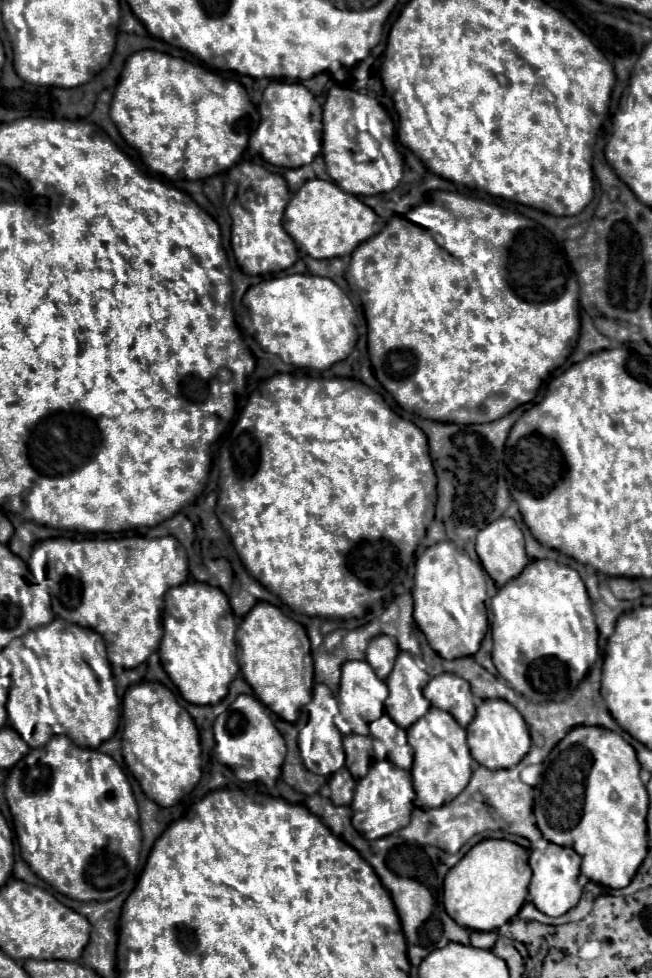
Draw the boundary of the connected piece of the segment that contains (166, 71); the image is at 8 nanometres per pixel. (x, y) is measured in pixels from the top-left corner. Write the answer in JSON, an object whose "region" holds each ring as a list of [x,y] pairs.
{"region":[[[156,50],[134,52],[122,70],[120,84],[110,104],[110,118],[118,126],[124,140],[140,150],[144,162],[154,172],[168,180],[202,180],[236,164],[248,144],[248,136],[260,124],[258,110],[248,98],[246,88],[240,82],[226,80],[200,64],[192,64],[182,58],[174,58]]]}

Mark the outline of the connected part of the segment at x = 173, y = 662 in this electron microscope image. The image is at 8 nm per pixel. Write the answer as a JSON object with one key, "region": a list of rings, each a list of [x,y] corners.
{"region":[[[186,582],[170,588],[165,596],[164,638],[160,662],[170,680],[190,704],[218,704],[240,666],[236,662],[236,618],[226,594],[204,582]]]}

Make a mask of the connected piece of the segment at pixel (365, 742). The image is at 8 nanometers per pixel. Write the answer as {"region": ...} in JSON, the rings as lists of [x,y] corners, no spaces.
{"region":[[[350,734],[344,738],[344,752],[346,752],[346,768],[352,772],[356,780],[364,778],[372,758],[372,738]]]}

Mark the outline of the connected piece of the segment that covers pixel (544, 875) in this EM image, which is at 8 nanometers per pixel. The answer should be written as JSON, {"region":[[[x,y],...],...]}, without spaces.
{"region":[[[548,844],[546,850],[532,850],[530,852],[530,866],[532,866],[532,880],[528,886],[528,894],[530,894],[530,902],[542,914],[562,916],[578,904],[588,878],[582,876],[580,856],[572,848]]]}

